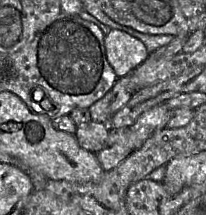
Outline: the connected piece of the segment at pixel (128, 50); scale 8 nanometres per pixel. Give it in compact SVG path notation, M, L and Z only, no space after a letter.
M112 29L104 41L107 59L117 77L129 75L149 57L145 45L123 31Z

